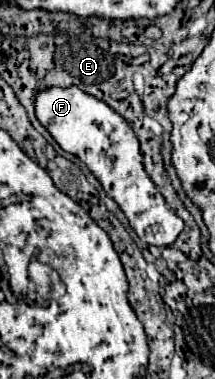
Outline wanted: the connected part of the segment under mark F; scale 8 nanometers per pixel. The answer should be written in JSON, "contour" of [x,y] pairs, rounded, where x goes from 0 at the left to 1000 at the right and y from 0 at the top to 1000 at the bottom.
{"contour":[[[330,224],[163,235],[163,303],[293,398],[358,409],[414,441],[488,509],[544,530],[665,641],[721,652],[786,652],[814,641],[851,609],[851,578],[767,536],[758,515],[684,462],[647,372],[609,330],[544,293]]]}

